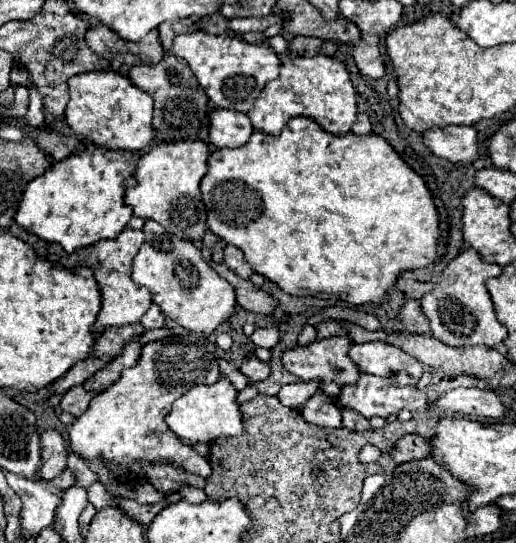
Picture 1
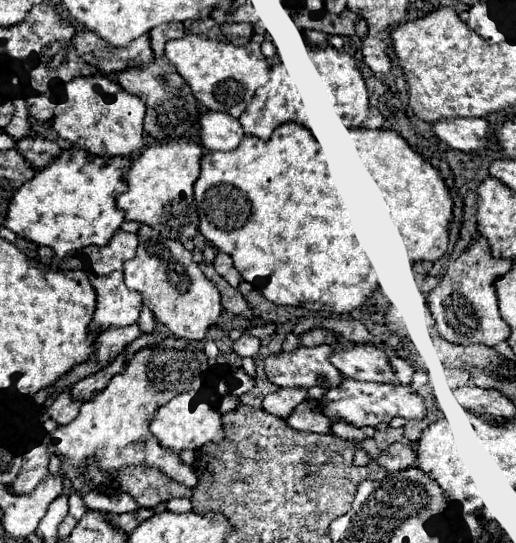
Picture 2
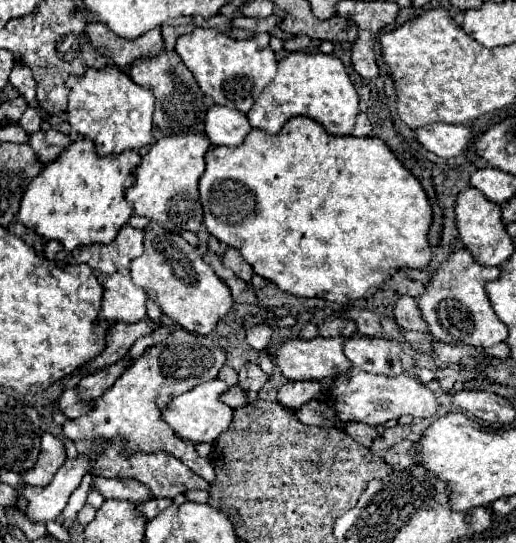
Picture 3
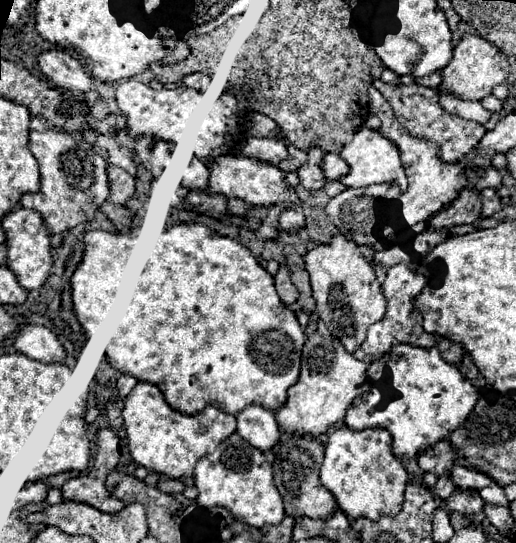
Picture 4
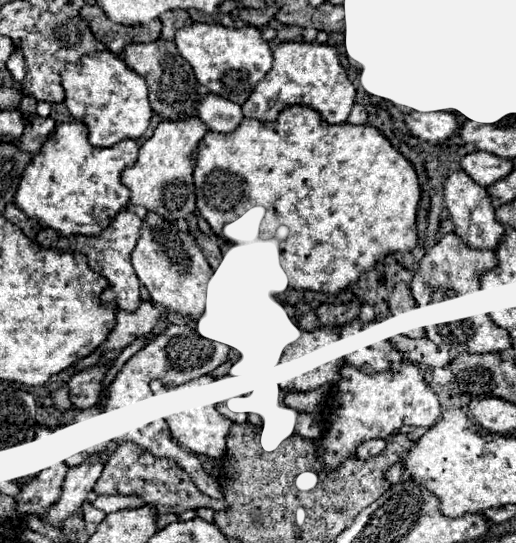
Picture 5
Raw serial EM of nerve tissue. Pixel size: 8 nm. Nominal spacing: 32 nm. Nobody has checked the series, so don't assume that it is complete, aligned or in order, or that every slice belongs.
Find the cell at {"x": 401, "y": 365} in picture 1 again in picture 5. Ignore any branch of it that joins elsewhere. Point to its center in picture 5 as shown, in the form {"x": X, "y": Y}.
{"x": 372, "y": 354}

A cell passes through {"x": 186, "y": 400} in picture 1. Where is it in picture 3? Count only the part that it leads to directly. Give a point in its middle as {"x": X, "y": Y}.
{"x": 197, "y": 416}

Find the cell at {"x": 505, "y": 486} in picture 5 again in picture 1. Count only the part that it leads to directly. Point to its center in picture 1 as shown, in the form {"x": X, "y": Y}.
{"x": 494, "y": 460}

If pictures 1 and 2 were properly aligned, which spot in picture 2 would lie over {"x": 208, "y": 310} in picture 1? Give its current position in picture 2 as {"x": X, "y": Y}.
{"x": 198, "y": 316}

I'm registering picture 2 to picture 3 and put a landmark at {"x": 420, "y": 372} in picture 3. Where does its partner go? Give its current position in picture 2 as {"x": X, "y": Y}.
{"x": 413, "y": 376}

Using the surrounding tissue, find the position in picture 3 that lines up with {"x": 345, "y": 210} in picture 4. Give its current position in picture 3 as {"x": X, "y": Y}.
{"x": 209, "y": 358}

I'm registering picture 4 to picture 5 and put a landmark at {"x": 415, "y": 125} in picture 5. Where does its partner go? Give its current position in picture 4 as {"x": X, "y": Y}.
{"x": 59, "y": 350}

